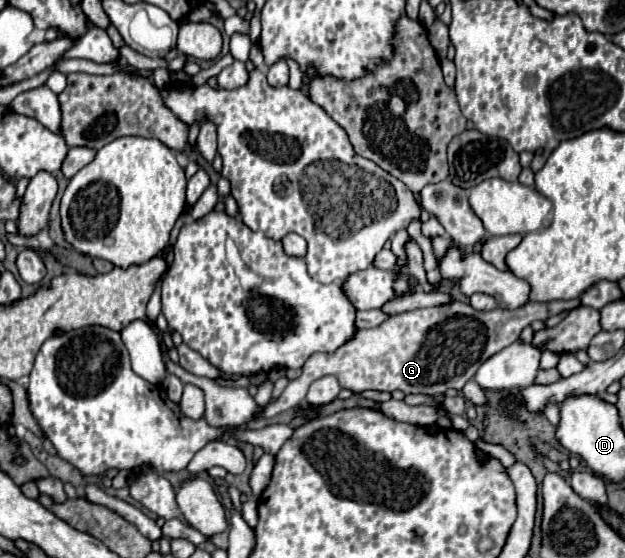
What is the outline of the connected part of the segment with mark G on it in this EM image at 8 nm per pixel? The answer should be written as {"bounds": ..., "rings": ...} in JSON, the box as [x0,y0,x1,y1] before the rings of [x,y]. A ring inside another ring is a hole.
{"bounds":[255,298,581,418],"rings":[[[579,298],[545,304],[527,302],[517,310],[495,308],[491,312],[479,312],[469,304],[449,302],[389,316],[385,322],[381,322],[381,326],[357,330],[357,334],[353,334],[353,338],[335,352],[313,354],[305,362],[303,374],[291,380],[285,392],[277,400],[263,406],[255,418],[273,418],[279,412],[295,408],[305,400],[311,382],[327,374],[337,376],[343,388],[349,388],[357,394],[363,390],[401,390],[405,394],[443,394],[449,388],[461,390],[463,384],[475,376],[477,368],[487,358],[513,344],[525,326],[535,320],[545,320],[553,314],[573,310],[577,306],[581,306]]]}

